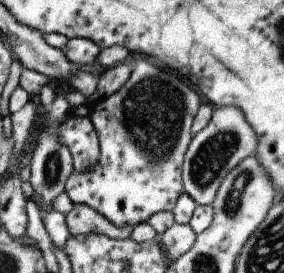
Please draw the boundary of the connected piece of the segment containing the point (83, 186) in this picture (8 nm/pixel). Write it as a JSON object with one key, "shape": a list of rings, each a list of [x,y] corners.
{"shape":[[[138,60],[126,84],[112,94],[90,106],[88,118],[98,134],[100,142],[100,160],[98,164],[84,174],[74,174],[66,180],[66,194],[72,204],[90,206],[94,212],[104,216],[110,224],[124,228],[124,226],[138,226],[144,224],[150,216],[172,212],[178,198],[184,194],[182,190],[182,164],[188,144],[192,140],[192,118],[200,106],[200,98],[192,88],[188,88],[178,76],[168,74],[146,60]]]}

